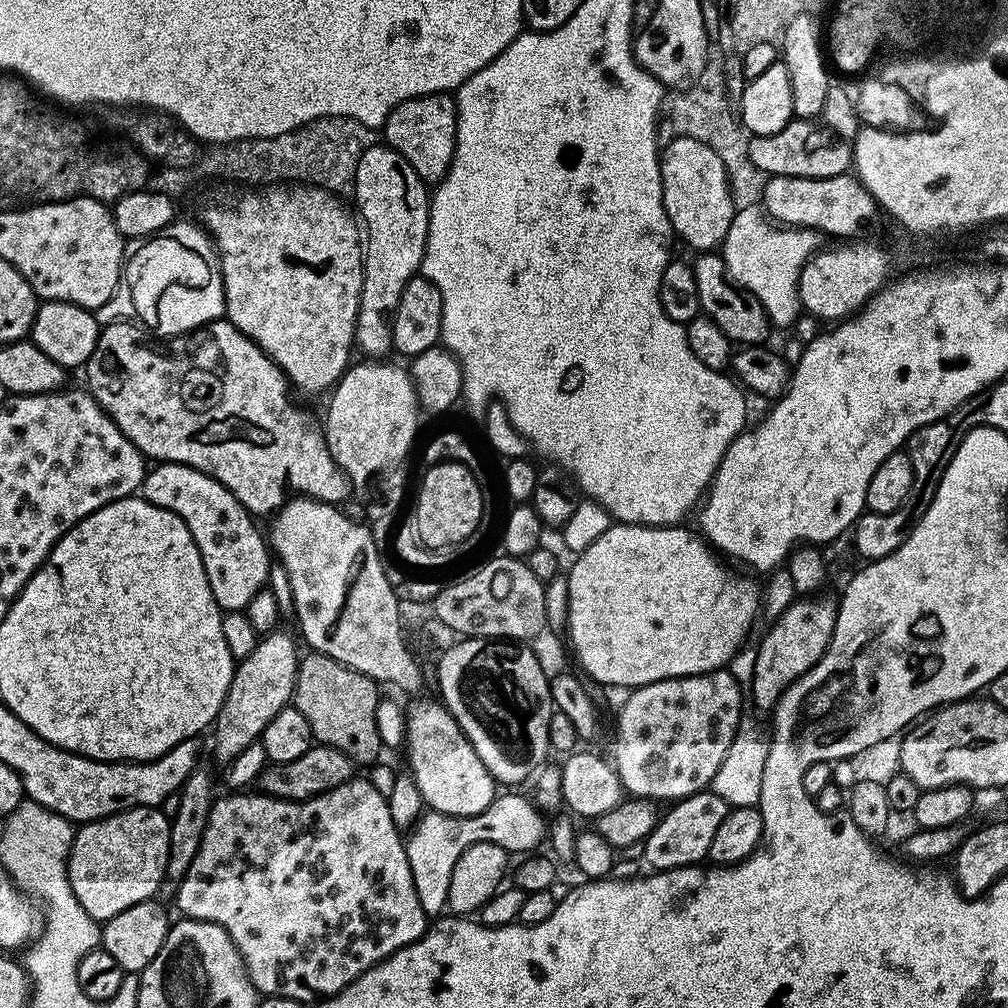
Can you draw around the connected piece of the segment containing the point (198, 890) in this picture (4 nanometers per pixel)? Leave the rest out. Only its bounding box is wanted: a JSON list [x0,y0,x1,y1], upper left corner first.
[176,778,430,1002]

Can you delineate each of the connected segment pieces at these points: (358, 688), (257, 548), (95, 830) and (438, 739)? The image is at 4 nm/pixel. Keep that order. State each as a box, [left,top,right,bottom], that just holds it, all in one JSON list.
[[291,651,382,766],[196,492,270,612],[68,808,170,920],[406,703,498,816]]

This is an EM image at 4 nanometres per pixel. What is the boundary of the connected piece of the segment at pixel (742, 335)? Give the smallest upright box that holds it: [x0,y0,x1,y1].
[692,250,770,346]

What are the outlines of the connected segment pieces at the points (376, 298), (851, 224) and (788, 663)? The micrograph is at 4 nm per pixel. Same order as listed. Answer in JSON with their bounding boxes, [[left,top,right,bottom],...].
[[350,142,430,358],[762,175,878,238],[750,598,836,714]]

